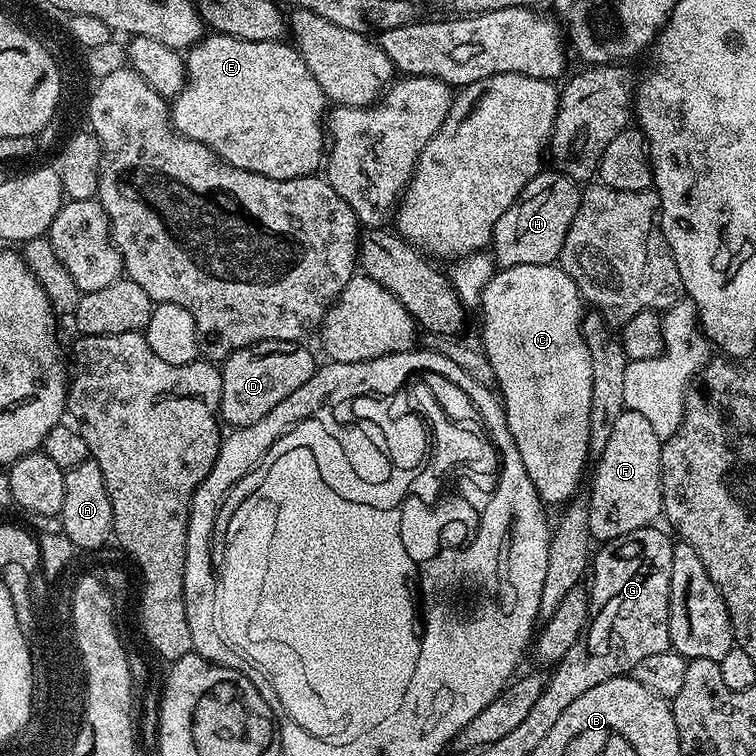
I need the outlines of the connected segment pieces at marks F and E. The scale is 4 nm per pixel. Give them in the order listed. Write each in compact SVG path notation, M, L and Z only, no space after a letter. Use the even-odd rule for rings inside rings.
M625 411L614 418L614 427L606 442L606 450L598 453L596 477L592 480L592 493L586 496L590 514L590 530L596 542L622 538L630 530L647 528L664 506L662 474L660 473L660 445L658 434L642 414Z
M219 34L205 35L201 40L187 49L186 52L186 75L184 83L181 84L179 92L176 93L174 99L170 104L170 119L172 121L172 127L177 132L181 132L186 138L190 138L194 142L202 142L210 150L214 150L214 154L218 154L228 164L233 164L235 168L241 168L242 170L250 170L254 174L262 174L266 178L278 178L279 180L289 180L290 178L302 178L303 176L310 176L321 171L322 165L326 160L326 97L322 86L318 86L318 82L314 82L314 74L310 74L310 66L306 66L304 59L300 57L299 51L291 43L284 40L271 40L270 42L250 42L249 40L239 40L233 36L222 36Z

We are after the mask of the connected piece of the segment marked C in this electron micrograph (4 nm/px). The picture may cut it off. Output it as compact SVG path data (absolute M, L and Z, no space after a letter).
M556 264L510 266L493 271L478 305L478 312L484 315L484 329L480 332L481 338L484 339L482 350L486 354L490 366L494 366L494 378L498 385L498 392L500 388L499 395L502 397L504 417L508 423L510 434L514 438L514 446L518 446L518 458L522 458L522 466L526 466L526 474L530 474L530 482L534 482L534 490L540 495L541 501L548 506L551 504L567 505L579 493L576 491L580 488L580 479L584 476L584 467L588 464L588 456L590 457L588 447L590 442L590 394L594 391L594 377L590 371L590 350L586 350L586 342L582 338L580 329L585 311L586 305L580 299L578 286L570 278L570 274L566 274L564 269Z

